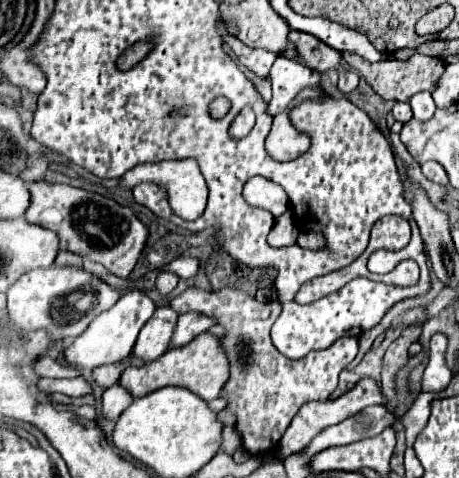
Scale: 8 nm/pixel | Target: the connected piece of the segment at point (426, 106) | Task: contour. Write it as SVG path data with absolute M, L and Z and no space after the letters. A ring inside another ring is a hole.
M422 91L422 93L416 93L412 99L410 99L410 107L414 111L414 117L418 121L428 121L434 111L436 111L436 105L434 105L434 99L428 91Z

